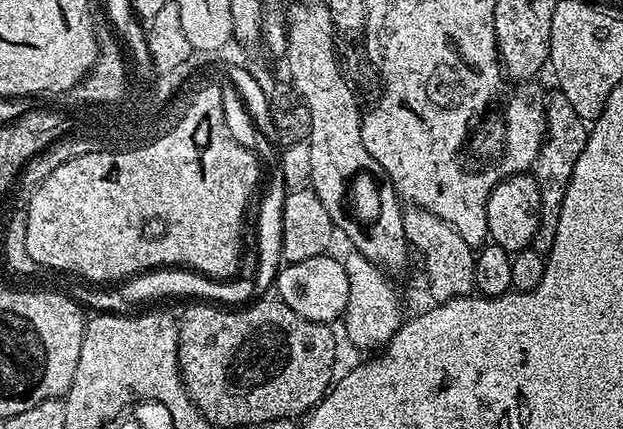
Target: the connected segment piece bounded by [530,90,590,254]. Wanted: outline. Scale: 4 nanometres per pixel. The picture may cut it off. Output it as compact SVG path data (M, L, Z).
M558 90L553 91L548 104L543 105L544 110L544 140L540 143L540 149L536 155L536 162L532 165L531 175L538 182L538 194L540 195L540 221L538 230L532 239L531 248L535 252L546 254L554 246L554 234L558 234L558 218L562 210L562 198L566 198L566 190L570 186L570 178L574 174L574 162L586 150L586 142L590 131L589 125L566 102L566 94Z

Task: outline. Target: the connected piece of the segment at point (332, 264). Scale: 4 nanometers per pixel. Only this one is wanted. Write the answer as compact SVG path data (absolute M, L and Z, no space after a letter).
M332 254L318 258L306 258L302 262L284 264L276 275L274 285L275 295L294 314L306 318L310 322L335 325L343 317L346 302L350 302L350 278L344 269L343 259L335 260Z

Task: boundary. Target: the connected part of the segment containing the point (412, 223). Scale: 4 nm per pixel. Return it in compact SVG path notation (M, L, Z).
M416 205L404 208L403 233L406 234L409 247L424 256L424 270L428 290L435 303L444 303L454 297L469 295L474 289L475 251L464 238L448 223L442 222L437 215L422 210Z

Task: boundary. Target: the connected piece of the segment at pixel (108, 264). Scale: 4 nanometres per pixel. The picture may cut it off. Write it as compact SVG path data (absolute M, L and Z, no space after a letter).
M207 85L204 86L204 89L206 90L206 98L198 101L198 106L197 108L193 108L190 118L184 120L184 124L180 124L180 128L176 128L176 132L172 132L172 136L168 136L168 140L160 140L160 144L156 144L156 148L144 148L144 152L128 152L128 156L83 156L81 158L70 158L68 162L63 162L62 166L59 166L38 185L26 205L26 211L28 213L28 221L26 222L26 250L30 252L31 258L34 258L35 262L38 262L45 269L61 268L64 272L77 272L78 275L85 276L88 280L114 280L113 282L120 282L125 278L133 277L151 269L167 269L169 266L179 266L181 269L189 269L195 273L201 273L206 277L211 277L214 281L227 281L229 278L235 277L240 272L238 271L240 268L240 231L246 225L246 218L240 215L240 208L244 208L244 203L248 201L248 188L252 188L254 181L256 181L256 164L252 164L252 160L256 155L250 150L246 150L244 146L240 146L237 139L230 134L222 110L222 94Z

